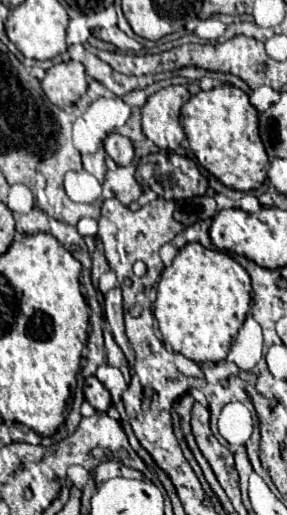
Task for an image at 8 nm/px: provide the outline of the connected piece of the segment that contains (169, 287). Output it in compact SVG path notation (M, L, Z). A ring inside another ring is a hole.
M198 242L186 244L158 282L158 300L154 316L164 344L174 352L204 364L224 360L232 340L244 324L250 310L250 276L226 252L208 250Z

